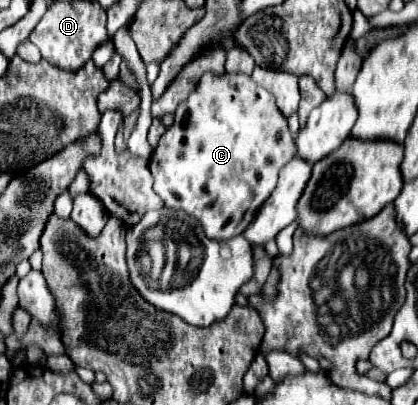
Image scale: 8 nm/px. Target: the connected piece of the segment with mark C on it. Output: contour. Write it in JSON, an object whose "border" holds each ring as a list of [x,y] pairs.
{"border":[[[205,74],[197,90],[177,106],[175,122],[165,130],[157,148],[149,158],[155,178],[155,192],[167,208],[185,210],[195,216],[209,238],[225,240],[243,234],[261,204],[269,198],[277,184],[279,170],[293,158],[293,138],[285,116],[277,110],[273,94],[257,86],[245,74]]]}

